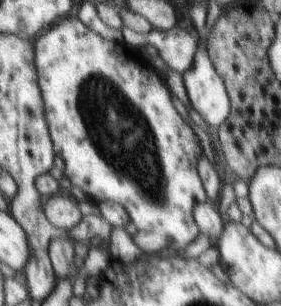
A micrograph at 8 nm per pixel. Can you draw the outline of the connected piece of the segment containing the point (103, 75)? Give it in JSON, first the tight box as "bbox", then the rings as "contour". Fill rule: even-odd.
{"bbox":[35,16,210,247],"contour":[[[69,16],[69,19],[62,19],[61,23],[58,23],[55,27],[49,28],[49,31],[45,32],[45,35],[39,36],[35,41],[36,43],[36,68],[38,73],[38,84],[42,91],[44,99],[44,106],[46,111],[46,120],[48,123],[48,130],[52,137],[52,142],[57,151],[57,155],[63,159],[65,163],[64,175],[70,179],[72,185],[80,187],[83,191],[88,192],[88,195],[94,201],[94,203],[108,202],[109,200],[115,200],[119,202],[129,213],[131,222],[136,225],[136,229],[140,228],[141,231],[154,231],[160,236],[168,236],[172,243],[177,243],[177,247],[193,247],[193,243],[197,243],[197,239],[201,239],[200,224],[196,222],[195,211],[196,204],[207,203],[210,201],[208,192],[205,189],[204,178],[199,172],[199,153],[201,153],[201,144],[197,135],[193,132],[191,125],[185,122],[185,111],[181,111],[181,107],[177,107],[177,91],[173,91],[173,87],[169,86],[169,79],[163,75],[161,67],[157,67],[157,63],[153,63],[153,59],[149,59],[149,55],[145,55],[145,50],[138,49],[133,45],[128,45],[125,42],[113,42],[105,39],[105,35],[97,34],[97,31],[93,31],[93,27],[85,26],[78,17]]]}

